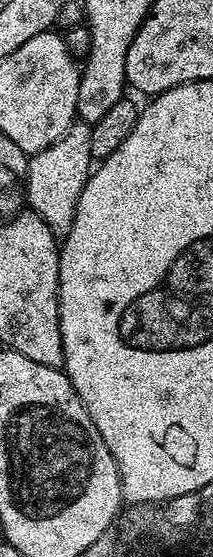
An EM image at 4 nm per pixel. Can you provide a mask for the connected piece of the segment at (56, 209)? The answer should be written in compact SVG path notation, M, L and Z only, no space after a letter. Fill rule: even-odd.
M75 123L51 147L32 154L27 167L25 180L25 196L32 212L47 223L47 227L58 239L64 239L75 223L75 207L79 203L79 195L83 195L83 187L94 168L95 159L91 155L91 128L85 123Z

